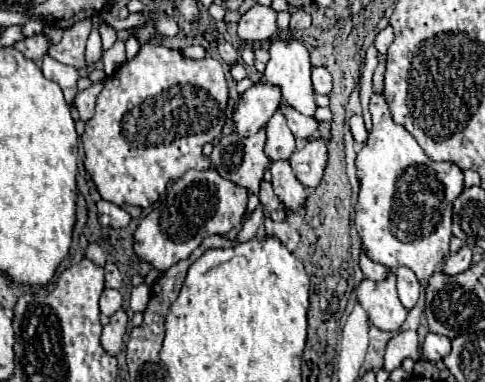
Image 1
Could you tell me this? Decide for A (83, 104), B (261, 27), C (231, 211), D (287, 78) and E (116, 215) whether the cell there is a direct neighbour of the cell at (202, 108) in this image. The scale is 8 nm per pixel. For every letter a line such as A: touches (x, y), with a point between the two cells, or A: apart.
A: touches (95, 102)
B: apart
C: touches (183, 175)
D: apart
E: touches (113, 203)

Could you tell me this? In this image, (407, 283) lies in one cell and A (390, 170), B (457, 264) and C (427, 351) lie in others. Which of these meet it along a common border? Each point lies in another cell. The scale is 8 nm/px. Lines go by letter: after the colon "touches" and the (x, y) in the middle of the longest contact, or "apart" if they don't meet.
A: touches (411, 270)
B: apart
C: apart

